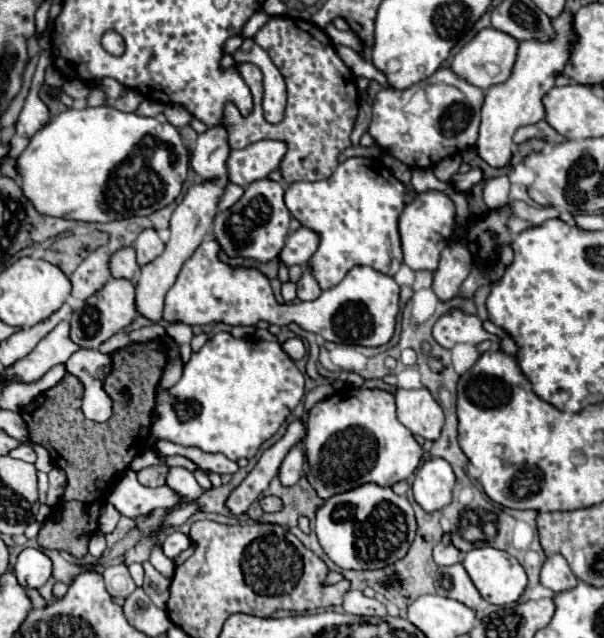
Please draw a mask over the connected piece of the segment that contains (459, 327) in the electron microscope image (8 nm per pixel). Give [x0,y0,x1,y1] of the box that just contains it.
[433,308,499,350]

